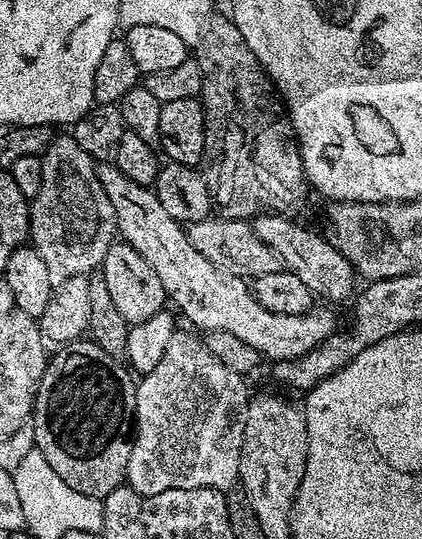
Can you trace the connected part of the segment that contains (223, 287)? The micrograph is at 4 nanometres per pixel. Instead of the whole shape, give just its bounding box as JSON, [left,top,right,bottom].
[97,164,337,363]

